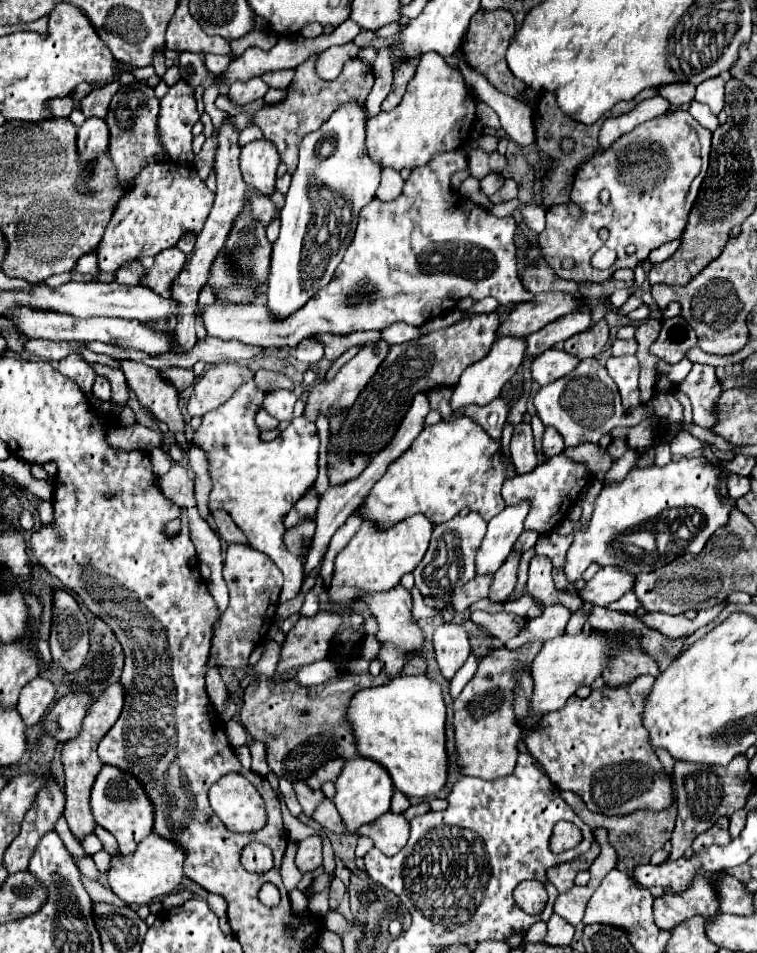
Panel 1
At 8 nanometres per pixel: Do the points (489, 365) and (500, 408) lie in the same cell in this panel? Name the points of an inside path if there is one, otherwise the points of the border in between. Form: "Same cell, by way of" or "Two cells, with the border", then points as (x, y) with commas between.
Two cells, with the border (461, 411), (462, 408), (466, 408), (470, 404), (488, 405), (491, 401), (499, 398), (502, 393)

